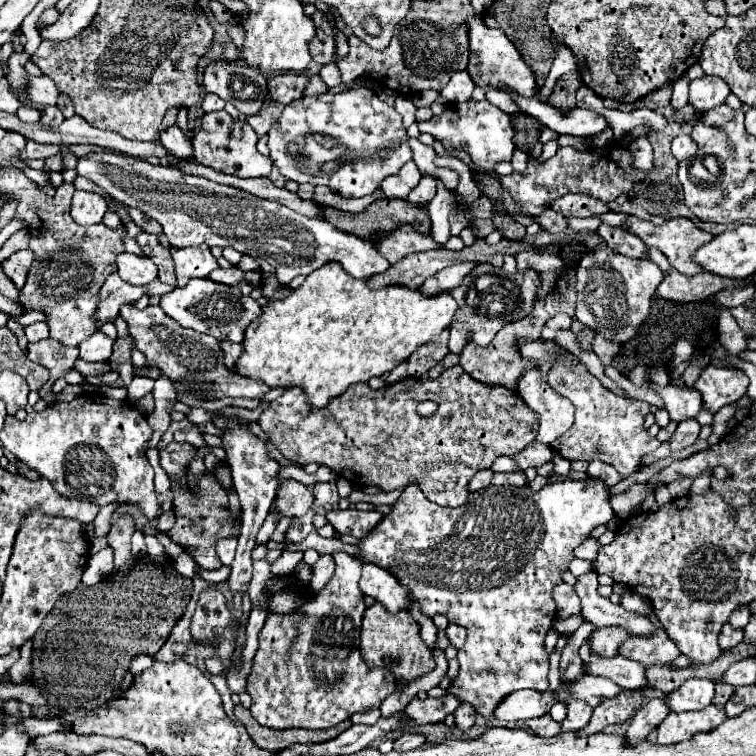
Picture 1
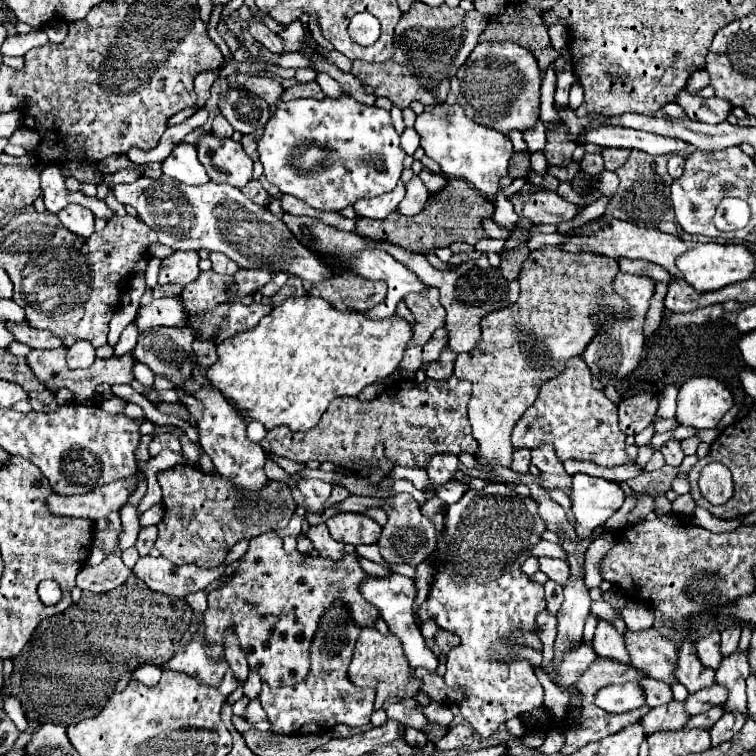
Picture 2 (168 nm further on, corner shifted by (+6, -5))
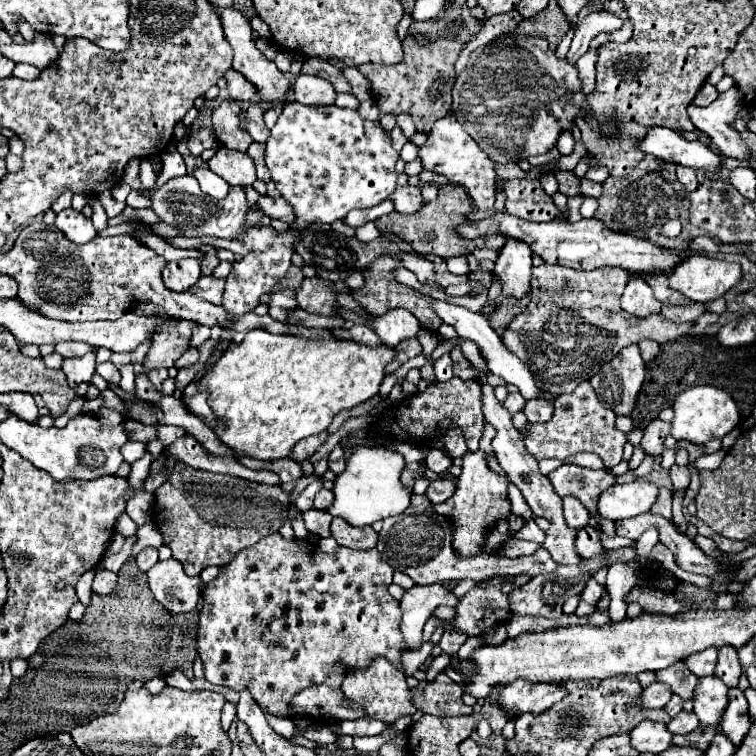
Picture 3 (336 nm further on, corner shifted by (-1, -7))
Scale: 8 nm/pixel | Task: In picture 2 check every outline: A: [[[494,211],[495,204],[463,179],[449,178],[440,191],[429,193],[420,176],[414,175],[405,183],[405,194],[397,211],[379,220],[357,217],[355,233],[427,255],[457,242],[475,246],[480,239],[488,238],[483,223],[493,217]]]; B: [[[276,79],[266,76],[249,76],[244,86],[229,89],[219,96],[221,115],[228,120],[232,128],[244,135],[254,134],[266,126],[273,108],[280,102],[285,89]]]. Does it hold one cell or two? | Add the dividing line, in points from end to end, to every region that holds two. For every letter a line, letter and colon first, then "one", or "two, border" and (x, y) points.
A: two, border (431, 193), (427, 197), (423, 209), (416, 214), (405, 215), (397, 211)
B: two, border (242, 88), (260, 96), (272, 108)

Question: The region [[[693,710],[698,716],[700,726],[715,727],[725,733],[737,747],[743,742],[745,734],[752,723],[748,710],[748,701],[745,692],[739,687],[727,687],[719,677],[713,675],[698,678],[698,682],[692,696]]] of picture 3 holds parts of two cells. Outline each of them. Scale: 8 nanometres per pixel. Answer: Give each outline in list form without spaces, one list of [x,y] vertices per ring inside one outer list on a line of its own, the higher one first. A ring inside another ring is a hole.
[[[714,674],[698,678],[692,696],[692,711],[698,716],[700,726],[720,728],[722,713],[728,704],[729,688]]]
[[[737,686],[729,688],[728,704],[723,710],[719,731],[725,733],[737,747],[743,742],[751,723],[745,692]]]

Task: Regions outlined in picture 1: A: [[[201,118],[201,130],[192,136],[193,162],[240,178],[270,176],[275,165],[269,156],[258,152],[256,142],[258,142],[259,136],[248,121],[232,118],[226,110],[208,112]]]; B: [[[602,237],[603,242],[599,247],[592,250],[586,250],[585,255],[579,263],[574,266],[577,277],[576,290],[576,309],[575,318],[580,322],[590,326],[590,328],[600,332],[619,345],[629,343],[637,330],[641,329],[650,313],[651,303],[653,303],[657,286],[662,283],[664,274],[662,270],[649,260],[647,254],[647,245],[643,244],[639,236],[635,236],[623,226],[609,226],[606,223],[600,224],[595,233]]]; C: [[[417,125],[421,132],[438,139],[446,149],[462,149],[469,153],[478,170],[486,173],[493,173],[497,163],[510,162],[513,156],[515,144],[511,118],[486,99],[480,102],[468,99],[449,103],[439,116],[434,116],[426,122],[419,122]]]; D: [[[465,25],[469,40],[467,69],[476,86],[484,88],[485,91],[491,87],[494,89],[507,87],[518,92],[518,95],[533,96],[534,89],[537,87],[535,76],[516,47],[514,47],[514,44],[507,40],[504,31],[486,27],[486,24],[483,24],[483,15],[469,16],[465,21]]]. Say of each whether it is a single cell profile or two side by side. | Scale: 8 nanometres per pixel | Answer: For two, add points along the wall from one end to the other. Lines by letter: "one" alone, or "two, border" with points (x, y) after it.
A: one
B: two, border (603, 242), (614, 251), (624, 255), (648, 259)
C: one
D: one

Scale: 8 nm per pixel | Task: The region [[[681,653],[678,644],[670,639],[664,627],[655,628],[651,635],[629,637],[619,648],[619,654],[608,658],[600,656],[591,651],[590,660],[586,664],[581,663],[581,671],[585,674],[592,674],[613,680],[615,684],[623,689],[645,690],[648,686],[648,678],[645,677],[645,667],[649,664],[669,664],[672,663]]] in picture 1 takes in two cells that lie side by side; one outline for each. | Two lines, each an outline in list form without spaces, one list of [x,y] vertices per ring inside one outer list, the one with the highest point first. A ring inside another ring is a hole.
[[[662,627],[655,628],[651,635],[629,637],[620,646],[619,655],[649,667],[649,664],[672,663],[681,653],[678,644],[670,639]]]
[[[591,651],[590,660],[586,664],[581,663],[581,671],[613,680],[623,689],[645,690],[648,686],[648,678],[645,677],[645,667],[634,663],[634,660],[626,659],[625,656],[616,654],[608,658]]]

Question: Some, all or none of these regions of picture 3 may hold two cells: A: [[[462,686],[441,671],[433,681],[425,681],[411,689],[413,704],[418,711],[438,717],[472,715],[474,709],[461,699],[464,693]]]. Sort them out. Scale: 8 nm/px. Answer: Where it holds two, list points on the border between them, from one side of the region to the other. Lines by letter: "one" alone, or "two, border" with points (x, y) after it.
A: one

